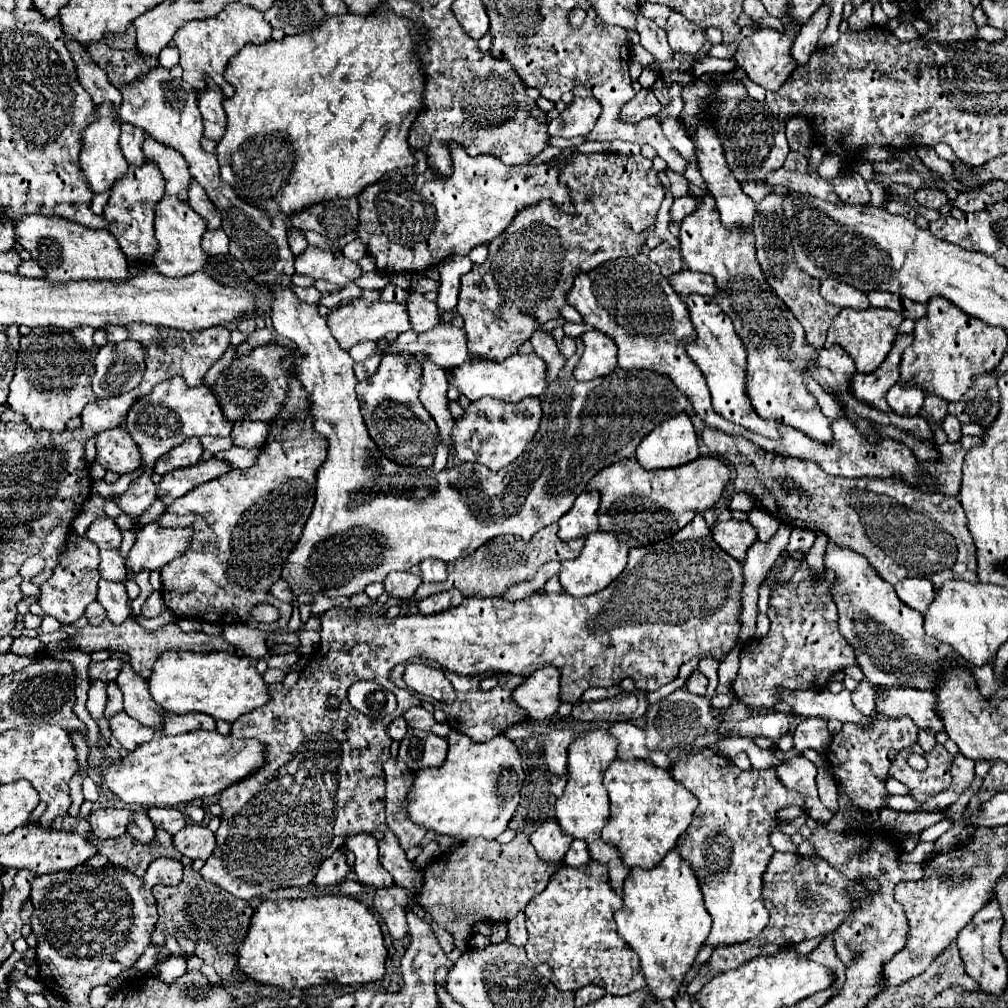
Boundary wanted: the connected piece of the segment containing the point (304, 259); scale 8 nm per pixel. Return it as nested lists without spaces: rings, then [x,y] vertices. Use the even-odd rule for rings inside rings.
[[[308,246],[300,256],[296,256],[296,272],[314,280],[328,280],[338,288],[346,288],[362,274],[360,266],[344,258],[342,252],[320,250],[314,246]]]

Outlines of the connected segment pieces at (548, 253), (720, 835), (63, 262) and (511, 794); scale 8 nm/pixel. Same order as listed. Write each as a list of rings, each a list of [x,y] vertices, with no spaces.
[[[596,152],[596,154],[572,154],[572,156],[566,156],[562,160],[554,160],[554,164],[558,166],[560,170],[560,182],[568,186],[570,190],[570,196],[572,200],[576,200],[576,212],[574,214],[564,214],[562,210],[556,210],[556,206],[552,206],[552,202],[538,202],[536,206],[528,206],[524,210],[520,210],[520,214],[516,214],[516,218],[510,222],[508,230],[504,230],[504,234],[500,234],[500,238],[494,238],[488,246],[488,258],[484,264],[480,266],[474,266],[468,274],[462,276],[462,286],[460,286],[460,296],[458,296],[458,312],[460,316],[464,318],[464,330],[466,330],[466,336],[468,336],[468,352],[470,354],[478,354],[482,358],[488,358],[488,360],[504,360],[508,358],[510,354],[518,352],[518,348],[530,340],[530,336],[548,320],[558,320],[562,318],[560,310],[562,306],[566,306],[566,294],[568,290],[572,288],[572,282],[574,282],[574,276],[576,274],[582,274],[582,272],[590,272],[594,270],[596,266],[600,266],[602,262],[606,260],[614,260],[614,258],[622,258],[622,256],[636,256],[640,252],[640,248],[644,246],[644,238],[640,236],[642,230],[650,228],[656,220],[656,214],[658,214],[658,208],[664,200],[664,186],[662,182],[658,180],[658,172],[652,168],[652,160],[644,158],[642,154],[636,154],[636,156],[626,156],[626,154],[614,154],[614,152]]]
[[[700,750],[700,754],[688,754],[688,758],[682,758],[680,762],[676,762],[676,766],[672,766],[670,774],[674,780],[680,780],[700,802],[700,806],[694,812],[692,824],[686,828],[684,834],[680,834],[676,848],[682,854],[682,858],[690,862],[700,882],[706,910],[712,916],[712,930],[706,940],[706,946],[720,948],[756,938],[764,930],[770,918],[762,898],[762,876],[766,872],[770,856],[774,854],[774,848],[768,844],[770,828],[776,826],[774,818],[780,808],[786,808],[790,804],[802,806],[805,803],[804,798],[794,790],[788,790],[780,782],[780,778],[776,778],[774,766],[772,770],[744,772],[732,760],[718,756],[712,750]]]
[[[26,214],[14,222],[16,242],[32,254],[52,282],[68,280],[126,280],[128,260],[110,230],[92,230],[66,218],[48,218],[44,214]]]
[[[452,730],[448,734],[448,758],[438,768],[422,768],[416,772],[414,786],[408,792],[408,812],[410,820],[424,826],[426,830],[434,830],[438,834],[446,834],[452,838],[468,840],[468,838],[498,838],[506,828],[508,822],[520,802],[520,788],[524,782],[524,770],[520,762],[518,748],[504,736],[498,734],[496,738],[478,744],[472,742],[466,734]]]

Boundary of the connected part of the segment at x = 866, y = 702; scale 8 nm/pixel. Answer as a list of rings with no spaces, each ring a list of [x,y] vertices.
[[[864,678],[856,692],[852,692],[852,702],[856,706],[856,710],[860,710],[864,716],[872,716],[874,712],[874,688],[870,686],[870,682]]]

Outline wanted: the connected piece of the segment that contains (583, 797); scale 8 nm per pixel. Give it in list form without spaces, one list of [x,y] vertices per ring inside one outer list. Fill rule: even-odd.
[[[590,730],[580,738],[576,738],[576,742],[568,750],[568,784],[564,796],[556,802],[556,820],[566,834],[572,834],[574,838],[580,838],[588,844],[590,856],[594,860],[604,862],[608,866],[612,888],[618,890],[620,894],[620,886],[628,876],[630,868],[622,864],[620,852],[600,838],[600,830],[608,820],[608,794],[602,784],[602,776],[610,766],[612,758],[616,758],[616,750],[618,750],[616,738],[612,738],[608,730]]]

